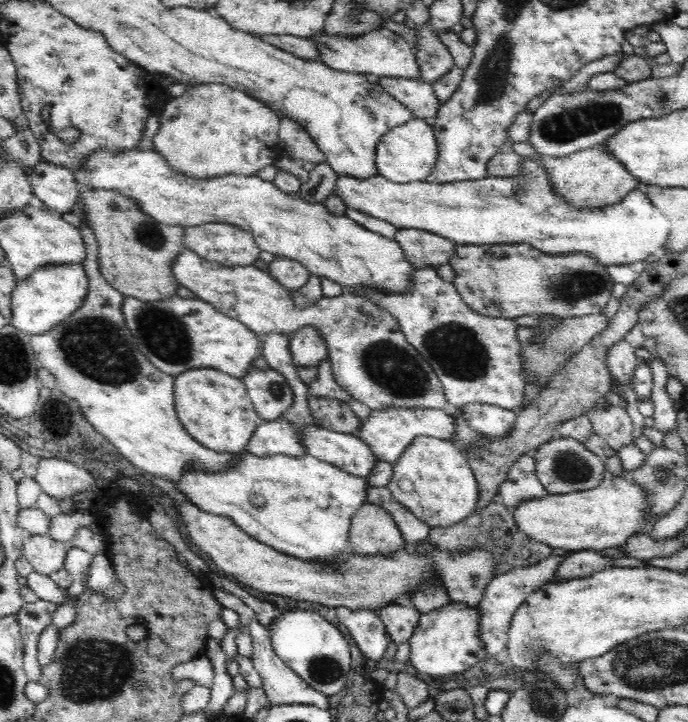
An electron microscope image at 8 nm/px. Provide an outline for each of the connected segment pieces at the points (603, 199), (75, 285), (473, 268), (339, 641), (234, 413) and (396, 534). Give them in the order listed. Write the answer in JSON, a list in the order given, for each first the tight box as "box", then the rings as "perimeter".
[{"box":[507,142,641,211],"perimeter":[[[509,142],[507,148],[532,160],[532,163],[536,163],[538,167],[542,167],[546,179],[548,179],[548,185],[552,187],[552,195],[560,197],[576,211],[604,211],[604,208],[622,202],[625,197],[628,197],[628,194],[641,188],[640,183],[618,161],[614,161],[604,149],[600,149],[599,145],[565,157],[541,154],[530,143]]]},{"box":[9,262,88,334],"perimeter":[[[67,262],[37,266],[26,278],[16,279],[12,290],[9,324],[16,330],[40,334],[55,327],[84,302],[88,279],[83,263]]]},{"box":[450,243,615,319],"perimeter":[[[528,243],[519,245],[457,245],[450,264],[455,270],[454,284],[464,302],[480,314],[511,319],[538,314],[566,318],[602,313],[613,296],[615,281],[604,264],[582,251],[546,253]]]},{"box":[268,610,350,696],"perimeter":[[[294,610],[282,614],[276,622],[268,626],[274,653],[304,683],[326,696],[338,694],[348,680],[350,671],[350,652],[346,638],[338,628],[328,624],[322,616],[310,610]]]},{"box":[174,368,266,453],"perimeter":[[[212,368],[186,370],[174,377],[177,417],[188,435],[208,450],[218,453],[244,451],[256,427],[266,421],[256,411],[243,379]]]},{"box":[350,502,408,556],"perimeter":[[[364,502],[351,520],[350,548],[356,555],[392,556],[408,546],[392,513],[380,505]]]}]

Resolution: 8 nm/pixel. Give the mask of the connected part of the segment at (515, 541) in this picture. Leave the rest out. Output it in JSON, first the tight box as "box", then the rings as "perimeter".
{"box":[428,504,552,578],"perimeter":[[[488,504],[484,510],[473,512],[460,522],[449,527],[431,527],[428,541],[442,552],[450,556],[464,556],[472,550],[483,548],[488,554],[498,558],[494,561],[493,576],[498,578],[518,568],[526,568],[540,564],[551,554],[552,549],[547,544],[538,544],[528,540],[517,528],[511,513],[504,504]]]}

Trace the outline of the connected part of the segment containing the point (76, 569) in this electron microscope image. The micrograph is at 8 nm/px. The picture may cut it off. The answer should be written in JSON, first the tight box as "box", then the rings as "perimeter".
{"box":[64,547,99,598],"perimeter":[[[72,547],[68,550],[64,566],[73,578],[70,588],[66,590],[68,594],[78,598],[82,593],[89,591],[88,574],[90,574],[92,560],[96,556],[99,556],[99,554],[91,554],[80,547]]]}

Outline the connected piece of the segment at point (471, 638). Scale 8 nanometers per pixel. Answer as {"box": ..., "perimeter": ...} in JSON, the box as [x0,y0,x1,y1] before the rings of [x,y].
{"box":[408,603,489,679],"perimeter":[[[451,603],[438,610],[421,613],[418,626],[408,640],[408,647],[410,647],[408,664],[430,679],[448,678],[457,673],[464,673],[489,656],[484,649],[484,643],[480,641],[477,609],[468,608],[463,604]]]}

